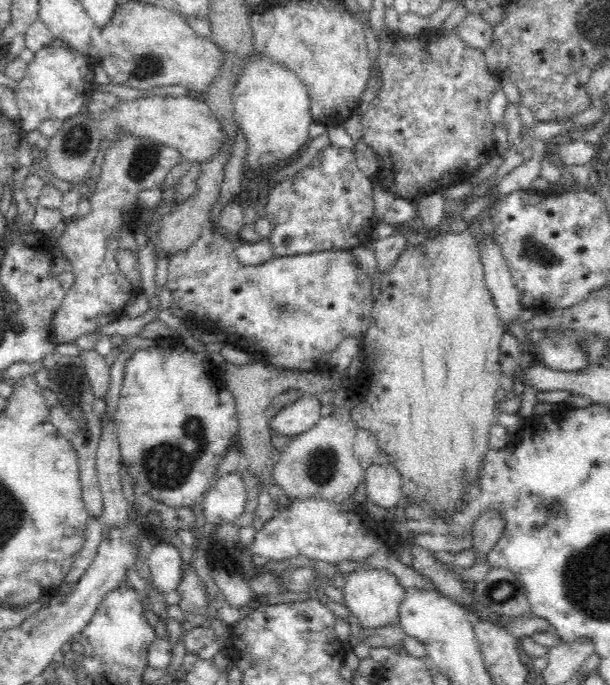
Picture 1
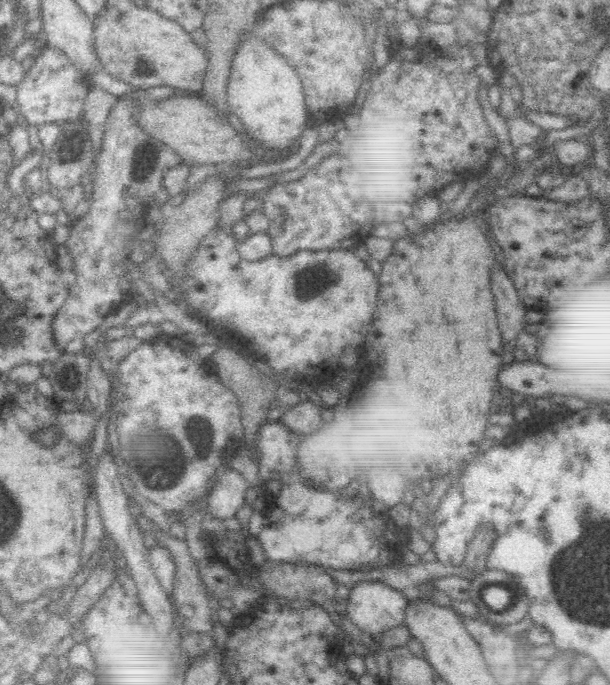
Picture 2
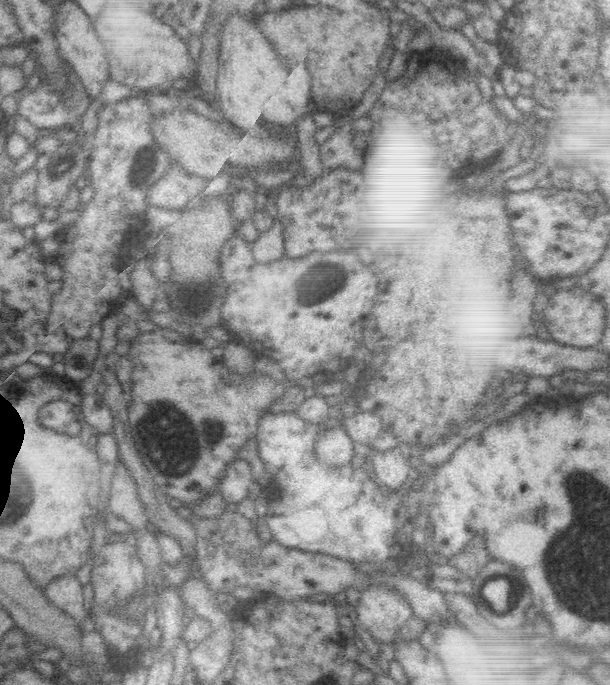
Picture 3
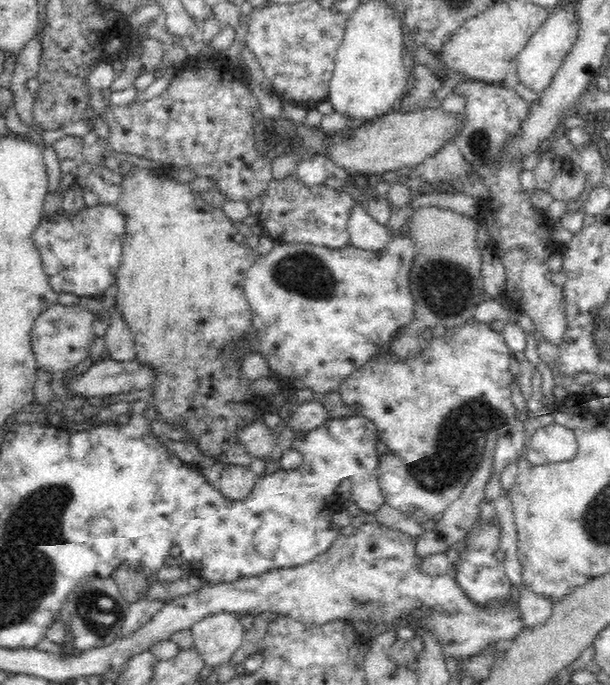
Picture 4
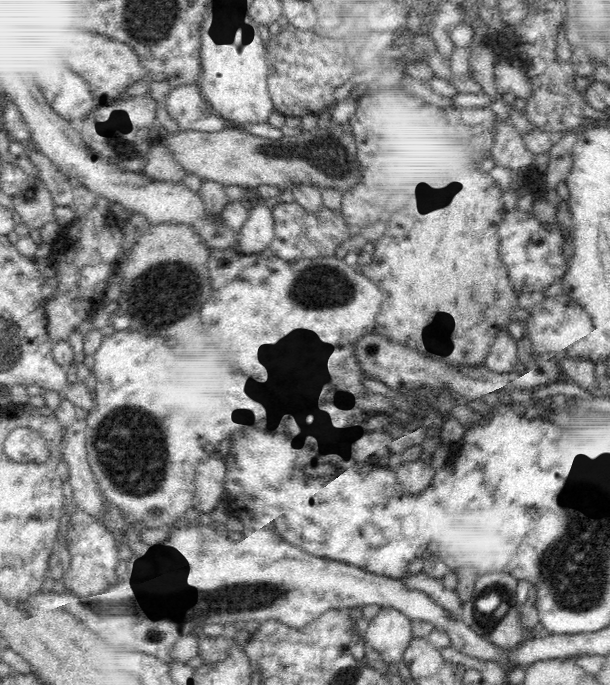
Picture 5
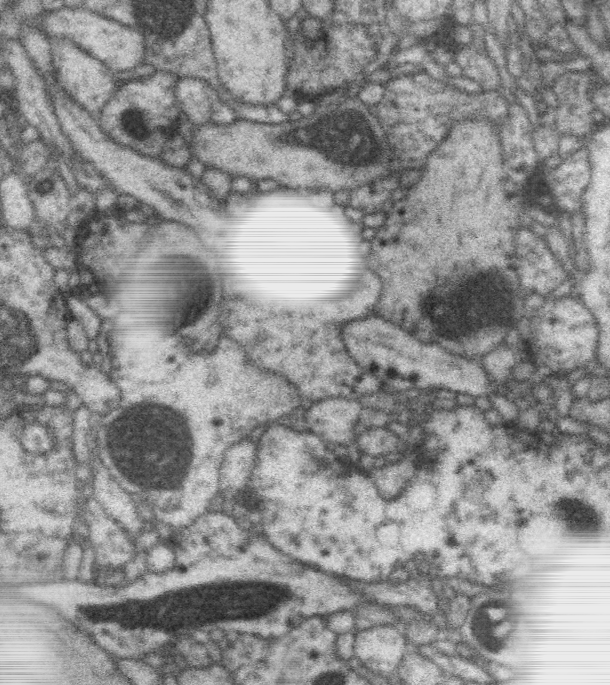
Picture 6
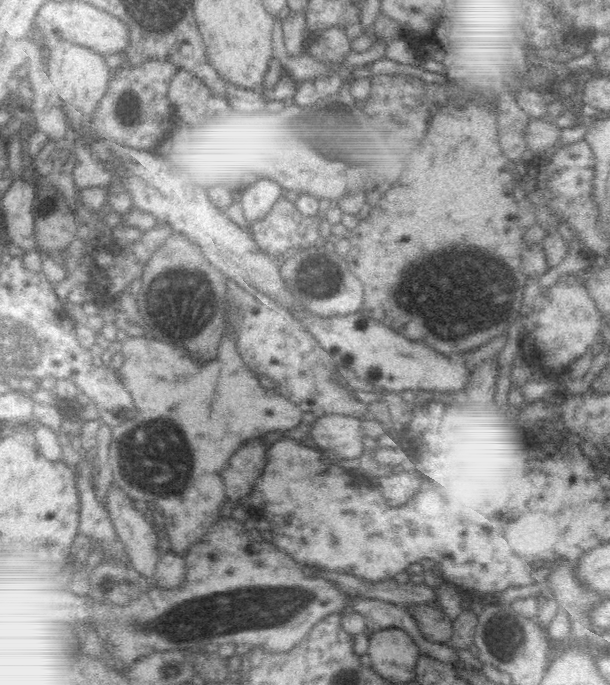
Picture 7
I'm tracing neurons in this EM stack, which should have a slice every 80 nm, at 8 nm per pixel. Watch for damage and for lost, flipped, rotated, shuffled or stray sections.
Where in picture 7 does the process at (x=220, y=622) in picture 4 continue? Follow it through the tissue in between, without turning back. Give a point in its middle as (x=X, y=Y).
(x=394, y=656)

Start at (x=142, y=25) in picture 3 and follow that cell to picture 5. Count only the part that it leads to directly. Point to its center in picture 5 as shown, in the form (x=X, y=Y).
(x=110, y=67)

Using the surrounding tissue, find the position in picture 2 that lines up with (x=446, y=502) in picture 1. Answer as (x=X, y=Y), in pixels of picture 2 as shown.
(x=446, y=502)

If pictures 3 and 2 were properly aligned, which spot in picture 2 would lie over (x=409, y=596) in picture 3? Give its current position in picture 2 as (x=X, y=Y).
(x=403, y=604)

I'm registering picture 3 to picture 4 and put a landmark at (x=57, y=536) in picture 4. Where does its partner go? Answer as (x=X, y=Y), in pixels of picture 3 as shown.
(x=569, y=525)

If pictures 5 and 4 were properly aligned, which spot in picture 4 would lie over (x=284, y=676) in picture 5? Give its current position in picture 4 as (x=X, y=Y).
(x=330, y=683)

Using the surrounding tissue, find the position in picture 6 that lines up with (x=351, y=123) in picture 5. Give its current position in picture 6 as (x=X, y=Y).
(x=375, y=105)

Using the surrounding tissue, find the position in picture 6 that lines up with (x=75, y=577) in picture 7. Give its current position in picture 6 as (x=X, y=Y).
(x=74, y=566)

